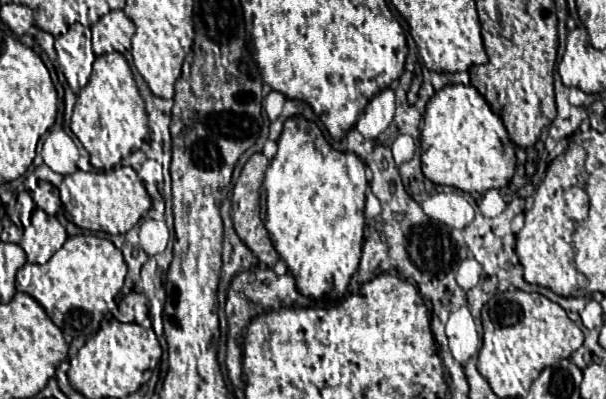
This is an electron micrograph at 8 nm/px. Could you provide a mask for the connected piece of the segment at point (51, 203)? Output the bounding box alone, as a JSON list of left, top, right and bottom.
[32,181,61,216]

